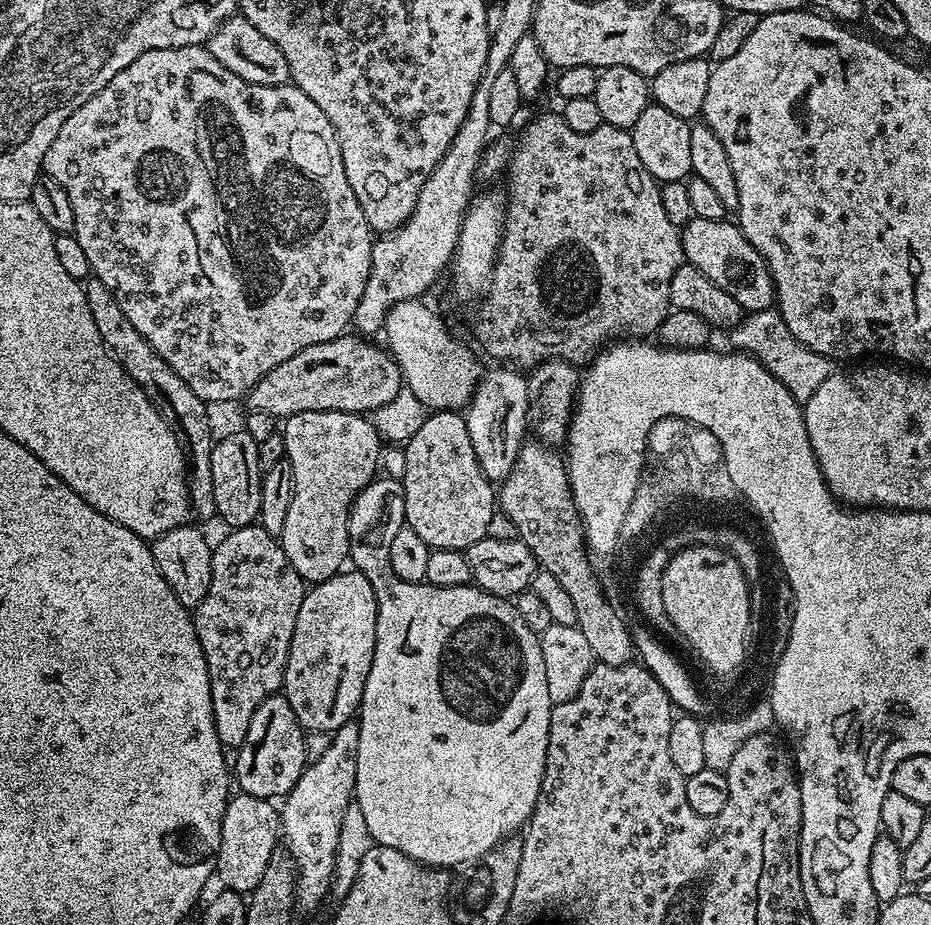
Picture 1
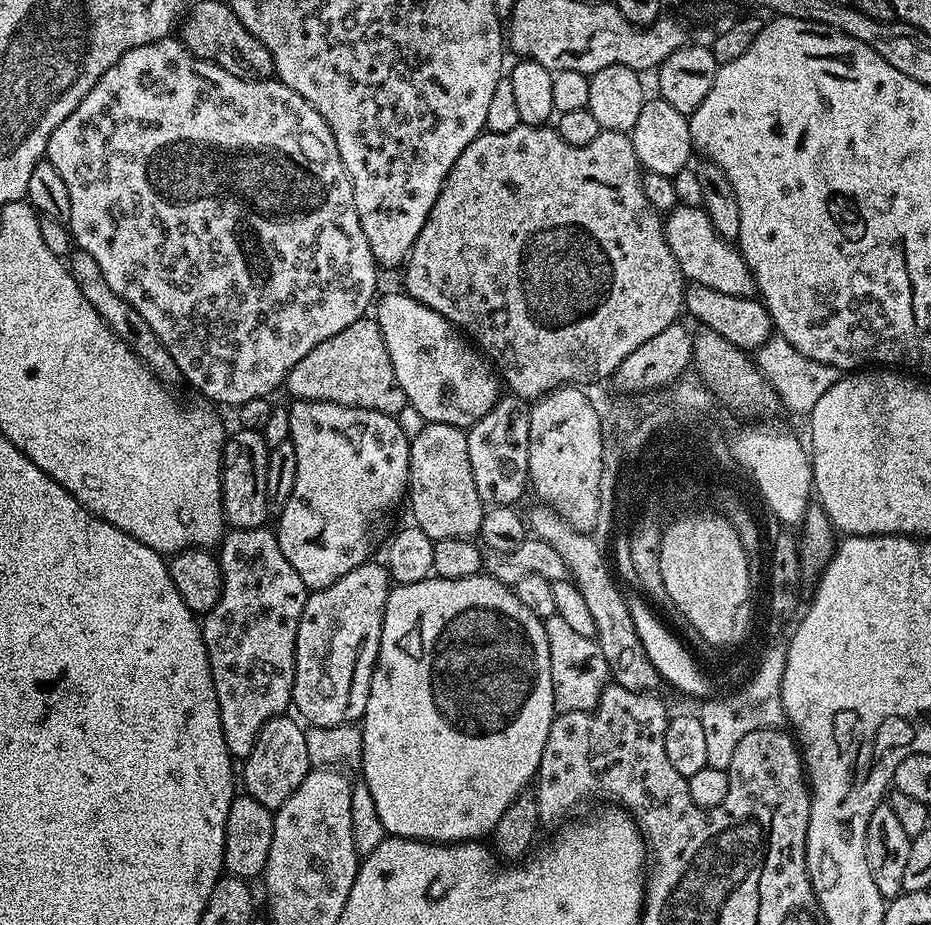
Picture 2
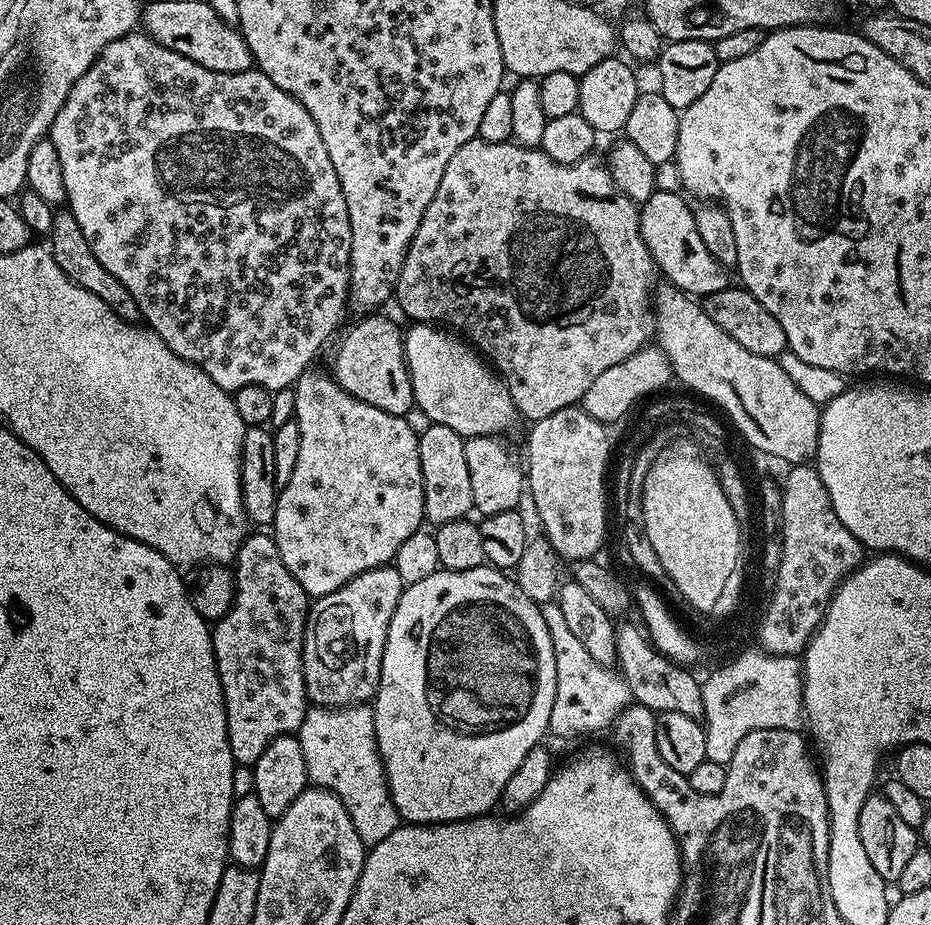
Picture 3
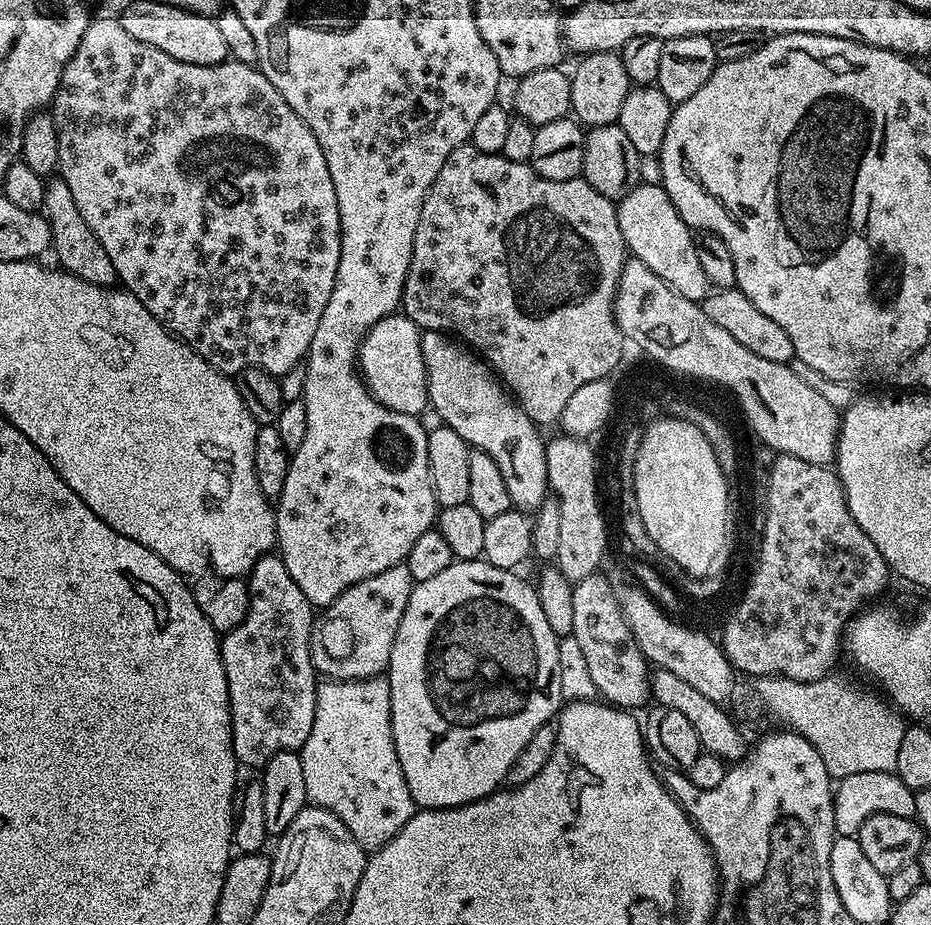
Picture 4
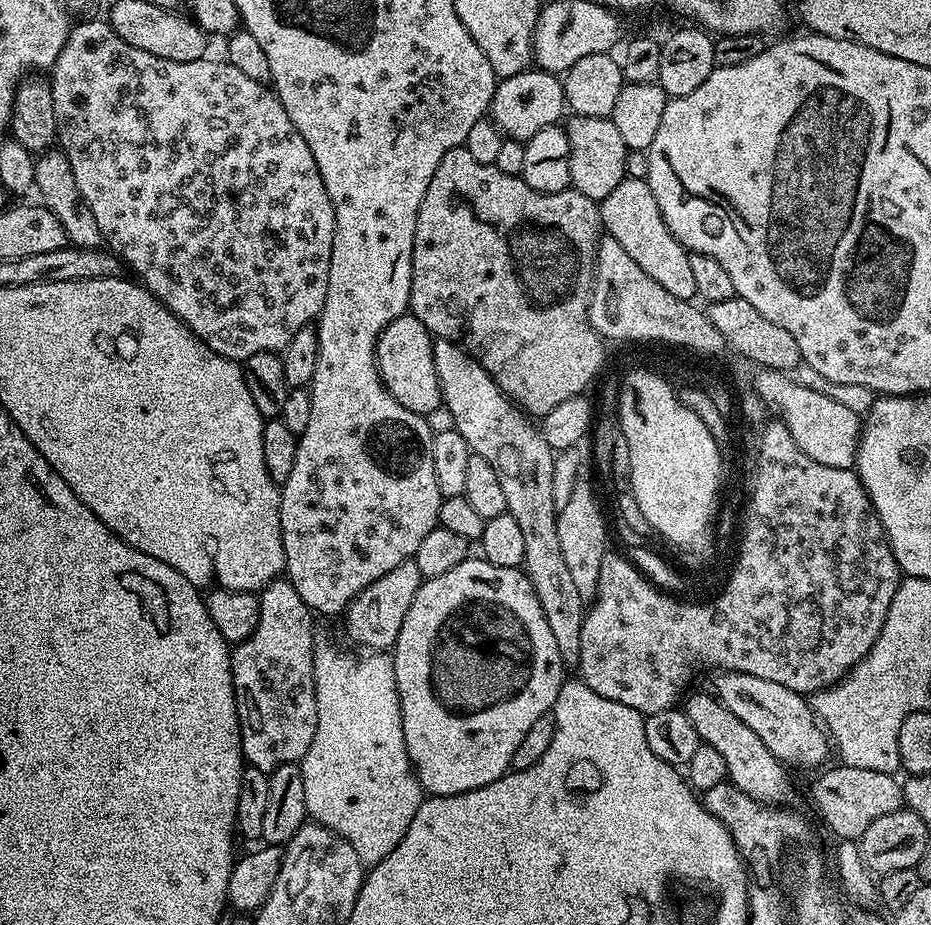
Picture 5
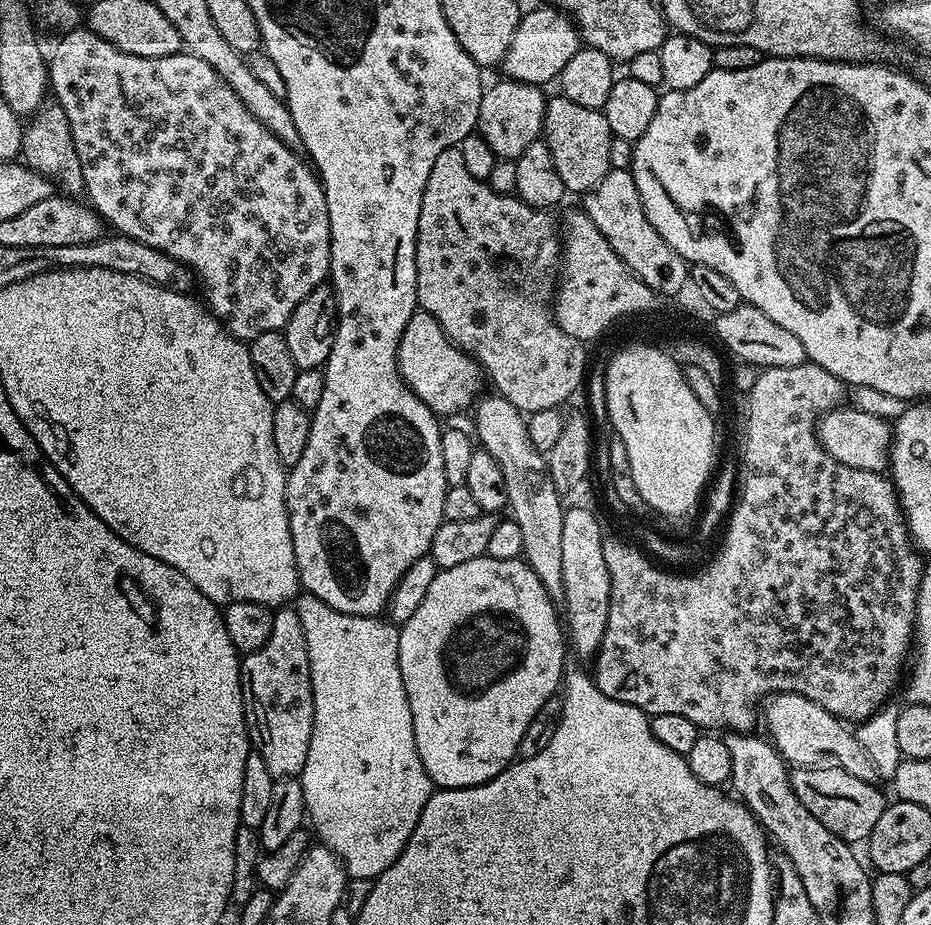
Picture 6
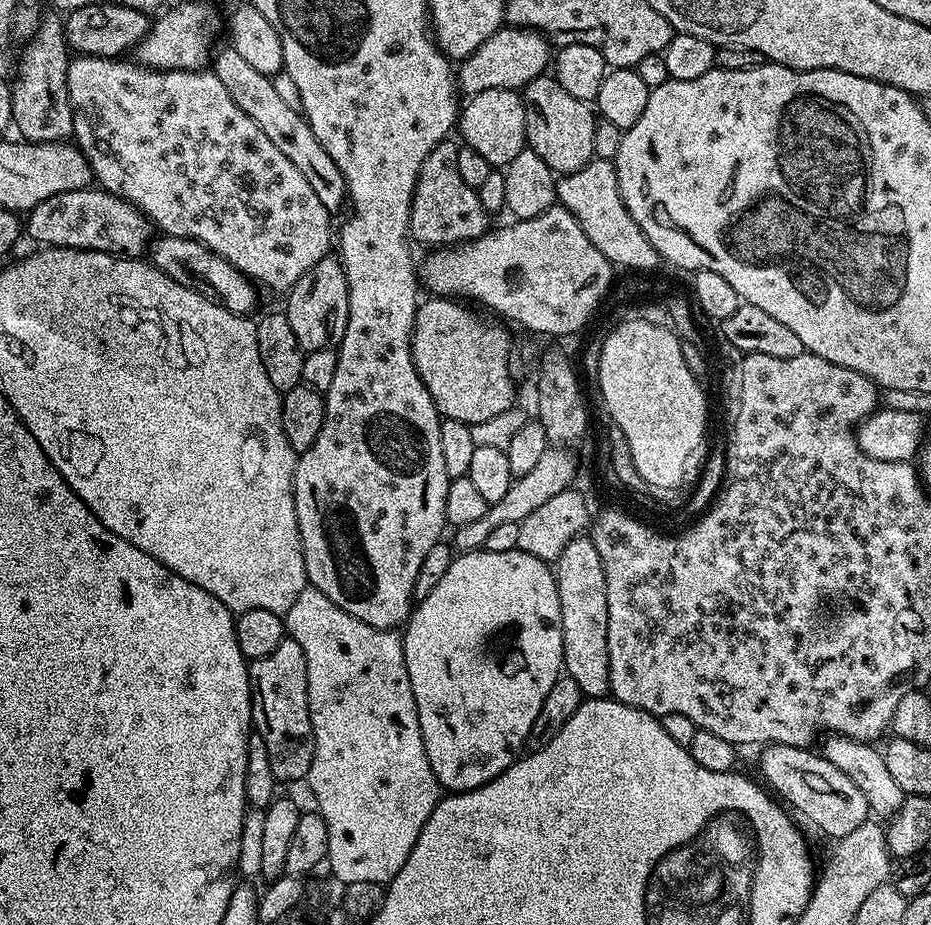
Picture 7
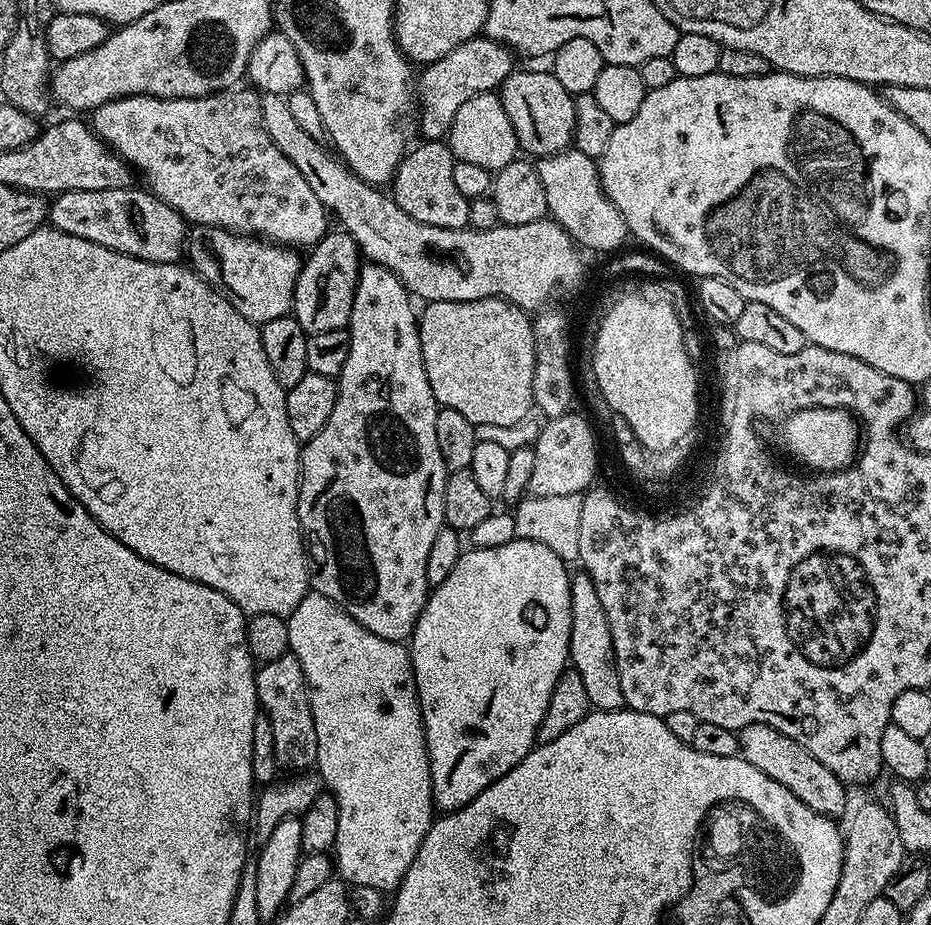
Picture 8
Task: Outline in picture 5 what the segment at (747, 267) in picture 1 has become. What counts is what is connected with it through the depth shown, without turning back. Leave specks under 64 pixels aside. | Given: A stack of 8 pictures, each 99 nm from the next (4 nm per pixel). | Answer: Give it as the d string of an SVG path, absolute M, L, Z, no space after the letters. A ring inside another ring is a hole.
M626 178L622 182L618 182L618 186L614 186L614 190L610 190L610 194L606 194L606 198L599 201L599 206L603 231L612 236L614 242L618 242L618 246L622 246L622 250L626 250L626 254L630 254L630 258L634 258L634 262L638 262L638 266L642 266L642 270L646 274L650 274L650 278L654 278L654 282L658 282L658 286L670 290L670 294L674 294L674 298L679 300L691 301L696 296L694 273L690 267L690 253L687 248L680 245L678 238L674 238L674 234L666 226L666 222L662 218L662 210L658 210L658 202L654 198L647 180Z

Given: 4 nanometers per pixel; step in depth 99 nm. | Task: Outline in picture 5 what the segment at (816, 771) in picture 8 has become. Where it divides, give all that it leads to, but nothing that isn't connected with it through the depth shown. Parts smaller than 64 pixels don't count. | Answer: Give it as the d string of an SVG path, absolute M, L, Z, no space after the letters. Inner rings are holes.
M829 767L821 771L812 784L812 800L824 819L824 824L844 842L855 841L882 814L894 814L904 804L901 781L887 776L884 770L862 770L861 768ZM832 768L832 769L831 769ZM824 772L824 773L823 773Z

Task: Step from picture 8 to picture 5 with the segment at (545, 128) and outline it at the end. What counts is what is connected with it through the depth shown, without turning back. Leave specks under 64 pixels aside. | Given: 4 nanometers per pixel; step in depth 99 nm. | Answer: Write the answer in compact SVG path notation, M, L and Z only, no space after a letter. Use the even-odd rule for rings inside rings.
M577 116L571 117L572 121L566 124L568 141L570 142L570 178L571 187L577 192L586 194L586 198L601 201L618 186L618 182L626 179L626 162L630 149L626 142L618 135L614 122L606 116Z

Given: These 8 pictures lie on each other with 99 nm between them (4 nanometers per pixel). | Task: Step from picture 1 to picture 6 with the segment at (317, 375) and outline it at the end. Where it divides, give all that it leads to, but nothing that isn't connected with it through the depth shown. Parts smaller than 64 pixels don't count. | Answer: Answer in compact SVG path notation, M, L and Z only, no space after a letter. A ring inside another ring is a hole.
M418 310L408 317L406 330L400 332L398 354L394 363L400 371L411 395L418 397L437 417L452 416L473 407L474 399L481 393L482 369L468 353L463 352L438 326L432 315Z

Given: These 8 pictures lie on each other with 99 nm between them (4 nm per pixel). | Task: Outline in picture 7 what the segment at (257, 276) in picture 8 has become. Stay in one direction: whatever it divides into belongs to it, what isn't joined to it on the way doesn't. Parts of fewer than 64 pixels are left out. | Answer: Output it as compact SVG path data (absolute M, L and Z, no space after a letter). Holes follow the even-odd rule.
M157 235L150 244L150 262L158 270L162 270L166 278L174 278L174 282L195 292L201 292L203 296L209 296L231 312L248 314L256 304L257 289L253 281L242 275L233 264L226 262L226 258L214 254L205 244L197 240L181 236Z

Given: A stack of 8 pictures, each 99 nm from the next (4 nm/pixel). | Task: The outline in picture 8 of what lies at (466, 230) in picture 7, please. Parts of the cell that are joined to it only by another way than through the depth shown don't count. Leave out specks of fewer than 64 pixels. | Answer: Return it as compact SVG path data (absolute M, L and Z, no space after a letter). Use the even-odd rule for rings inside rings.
M443 139L424 140L420 145L413 147L404 153L398 170L393 172L390 181L390 195L396 201L410 218L418 218L418 222L426 222L426 226L442 226L443 228L467 228L468 223L468 205L470 201L458 190L454 183L454 166L456 157L453 156L447 143Z

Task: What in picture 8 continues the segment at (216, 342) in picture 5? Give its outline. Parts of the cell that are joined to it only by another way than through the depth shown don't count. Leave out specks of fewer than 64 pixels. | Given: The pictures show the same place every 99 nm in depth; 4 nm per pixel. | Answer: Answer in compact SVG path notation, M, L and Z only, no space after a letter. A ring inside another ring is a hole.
M240 91L213 92L210 96L192 98L123 96L98 106L91 113L90 127L125 164L144 175L147 191L166 202L166 206L178 210L189 225L205 224L245 236L259 236L297 250L311 249L329 231L330 213L318 202L298 166L266 134L261 93Z

